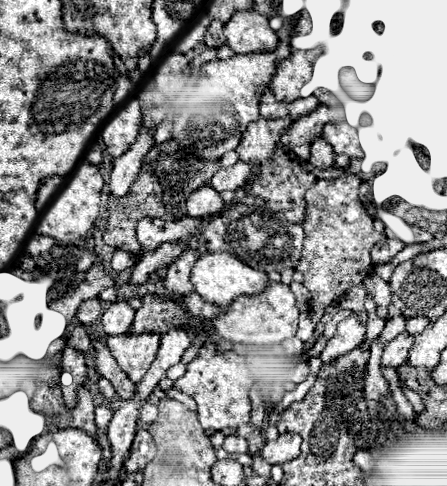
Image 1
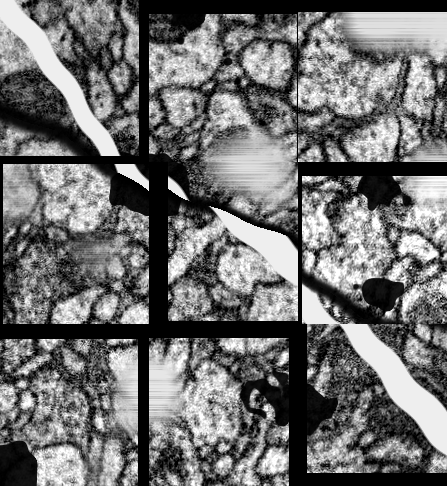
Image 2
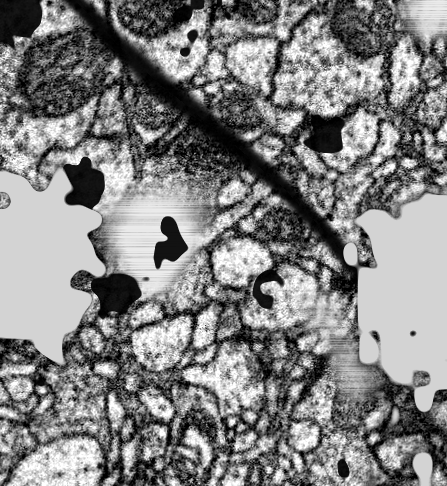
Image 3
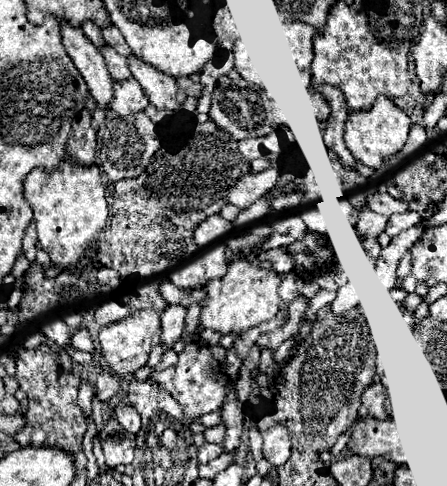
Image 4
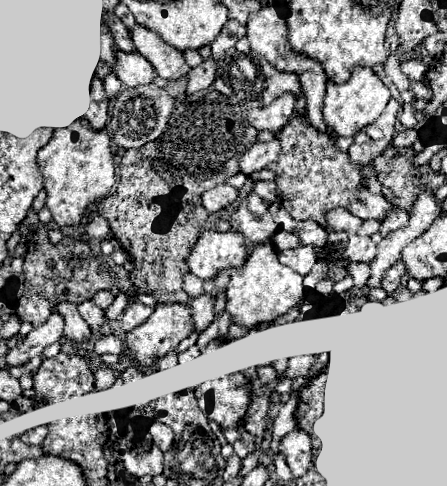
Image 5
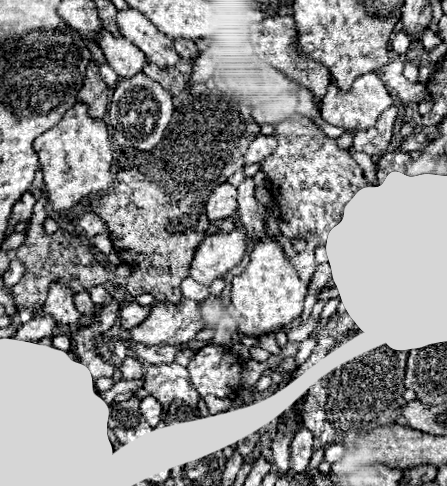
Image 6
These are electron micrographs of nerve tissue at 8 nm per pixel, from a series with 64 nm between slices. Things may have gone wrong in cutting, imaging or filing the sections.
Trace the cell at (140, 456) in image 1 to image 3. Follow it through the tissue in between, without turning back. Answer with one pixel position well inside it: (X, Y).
(154, 435)

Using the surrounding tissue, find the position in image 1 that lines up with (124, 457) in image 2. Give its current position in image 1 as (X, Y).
(130, 437)

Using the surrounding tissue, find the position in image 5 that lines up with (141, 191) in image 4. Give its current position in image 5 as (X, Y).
(149, 156)

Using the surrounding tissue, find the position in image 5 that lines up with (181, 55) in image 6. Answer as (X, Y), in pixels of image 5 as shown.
(186, 63)

